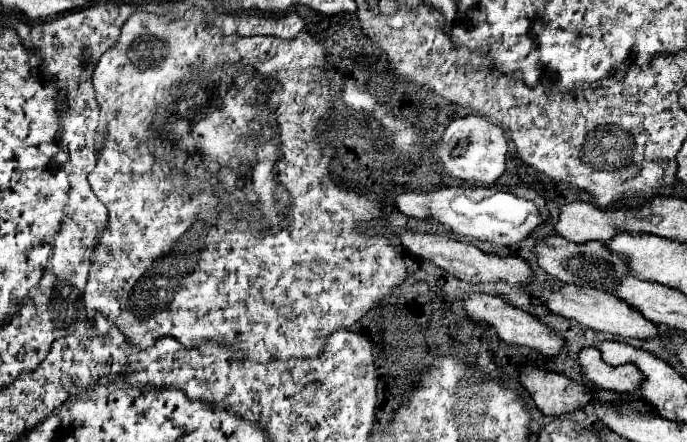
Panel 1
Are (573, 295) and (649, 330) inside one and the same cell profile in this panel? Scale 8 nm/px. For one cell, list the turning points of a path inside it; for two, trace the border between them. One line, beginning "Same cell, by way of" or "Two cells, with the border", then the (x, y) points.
Same cell, by way of (610, 318)

